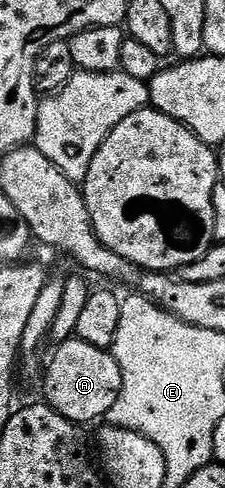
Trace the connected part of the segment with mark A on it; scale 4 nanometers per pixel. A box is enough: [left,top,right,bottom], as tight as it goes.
[43,339,123,427]

